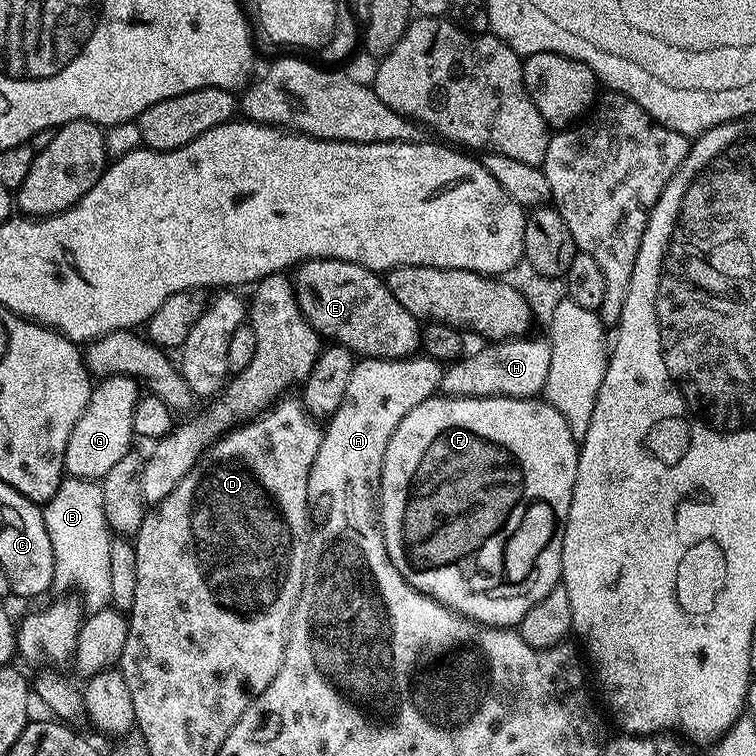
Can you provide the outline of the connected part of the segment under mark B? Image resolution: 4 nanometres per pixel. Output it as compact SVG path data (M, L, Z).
M77 476L66 478L43 505L42 511L50 534L50 546L54 546L52 588L60 594L75 593L88 612L109 607L112 603L110 542L113 533L106 522L101 485L95 480L80 480Z

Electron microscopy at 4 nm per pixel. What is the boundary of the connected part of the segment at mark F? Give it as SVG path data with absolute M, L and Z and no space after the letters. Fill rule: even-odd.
M437 394L426 402L414 406L394 430L386 446L386 458L382 462L380 491L378 493L378 515L380 528L384 531L384 545L390 554L390 562L422 594L434 598L440 604L453 608L469 620L489 624L495 628L512 628L526 618L526 610L534 602L542 602L550 590L561 583L562 538L566 518L570 514L570 498L574 490L574 478L578 470L580 450L578 442L571 436L570 426L544 398L510 398L501 396L445 396Z

